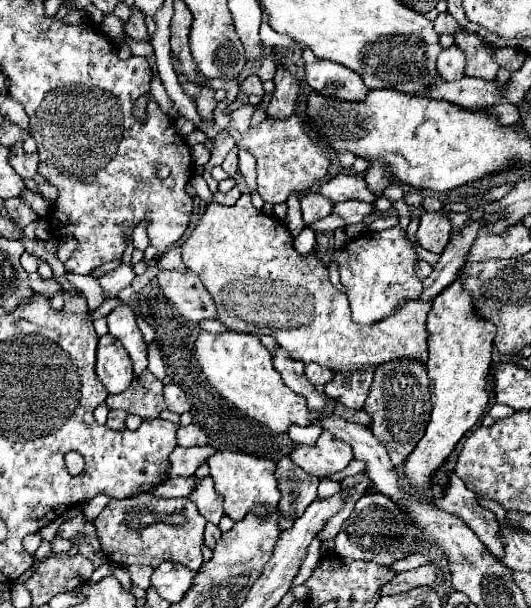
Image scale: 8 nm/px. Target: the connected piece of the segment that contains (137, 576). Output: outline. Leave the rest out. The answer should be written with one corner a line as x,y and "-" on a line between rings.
130,565
128,567
128,573
130,573
130,579
132,579
132,585
134,587
142,587
142,589
148,589
150,587
152,567
146,567
146,565

